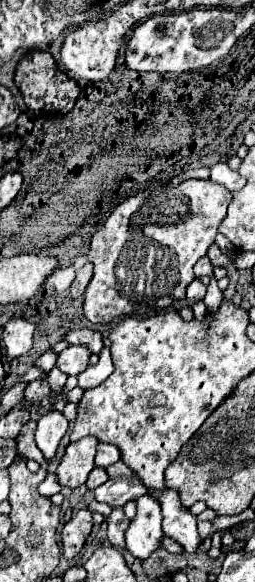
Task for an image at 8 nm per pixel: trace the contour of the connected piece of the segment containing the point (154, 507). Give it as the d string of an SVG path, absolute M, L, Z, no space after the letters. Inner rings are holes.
M143 494L137 498L137 516L125 534L127 550L139 560L147 560L159 548L161 540L161 506L153 496Z

